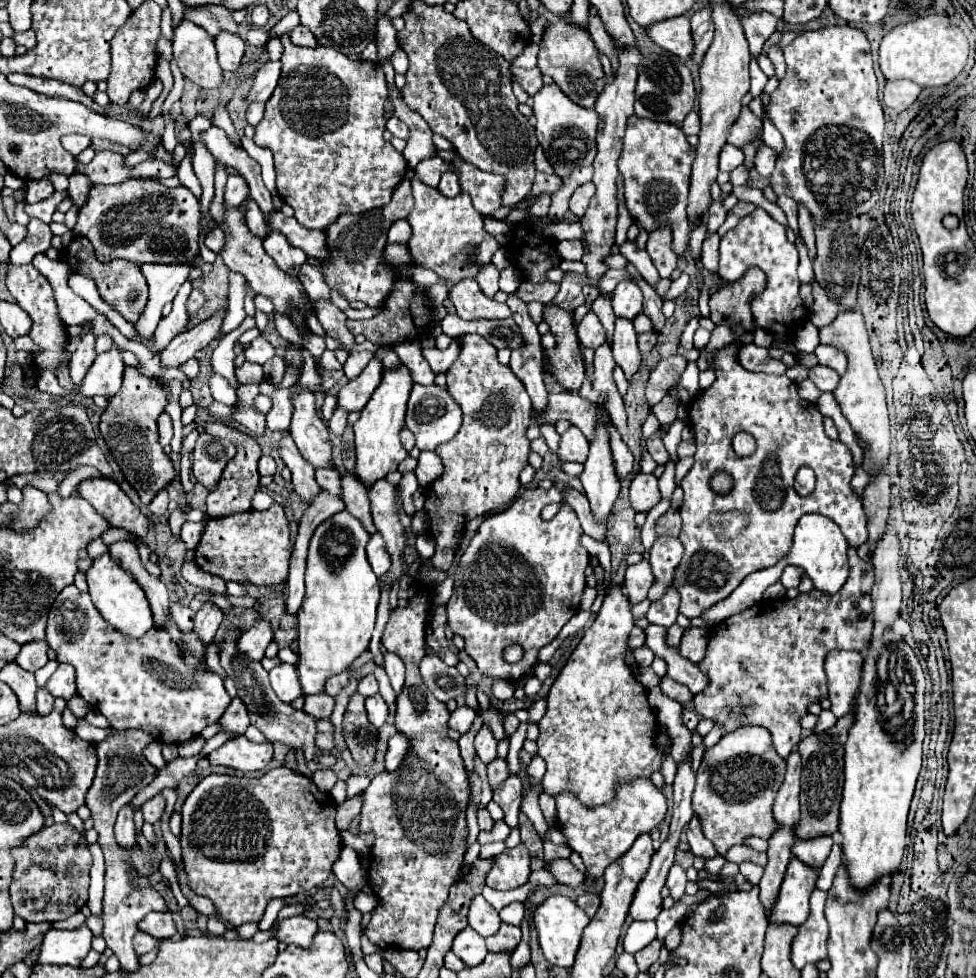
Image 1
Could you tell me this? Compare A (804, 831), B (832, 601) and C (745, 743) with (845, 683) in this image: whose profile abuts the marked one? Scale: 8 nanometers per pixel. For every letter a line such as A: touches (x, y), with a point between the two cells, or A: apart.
A: touches (846, 714)
B: touches (825, 661)
C: apart

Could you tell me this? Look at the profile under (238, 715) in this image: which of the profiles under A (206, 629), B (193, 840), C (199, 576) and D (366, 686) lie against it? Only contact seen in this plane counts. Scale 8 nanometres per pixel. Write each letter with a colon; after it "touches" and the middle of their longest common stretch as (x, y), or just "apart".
A: apart
B: apart
C: apart
D: apart

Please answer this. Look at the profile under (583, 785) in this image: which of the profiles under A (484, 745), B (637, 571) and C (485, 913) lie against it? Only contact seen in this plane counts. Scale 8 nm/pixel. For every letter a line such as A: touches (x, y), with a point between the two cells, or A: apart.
A: apart
B: touches (625, 595)
C: apart

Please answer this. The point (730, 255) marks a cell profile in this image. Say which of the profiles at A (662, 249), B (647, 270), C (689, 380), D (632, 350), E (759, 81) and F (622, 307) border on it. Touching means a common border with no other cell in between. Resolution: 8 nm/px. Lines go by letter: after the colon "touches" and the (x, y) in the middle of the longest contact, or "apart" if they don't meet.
A: apart
B: apart
C: apart
D: apart
E: apart
F: apart

